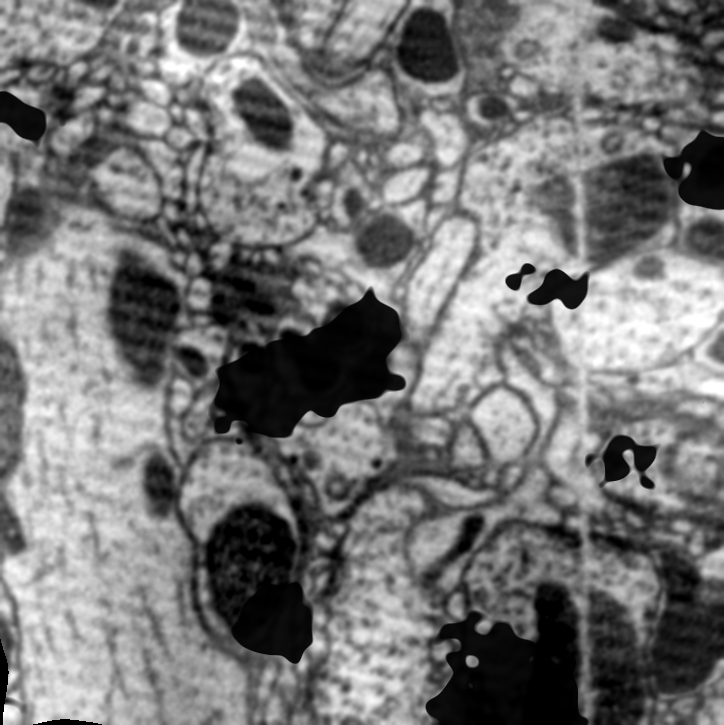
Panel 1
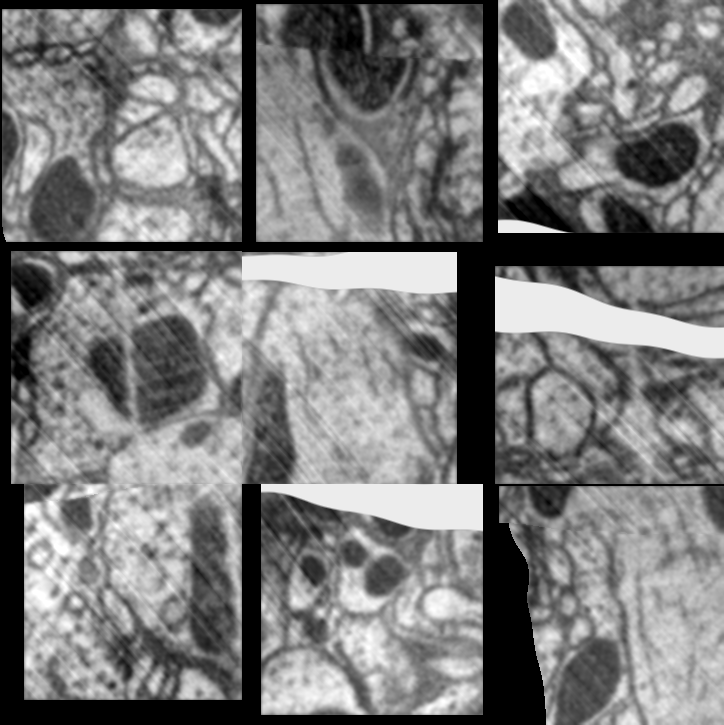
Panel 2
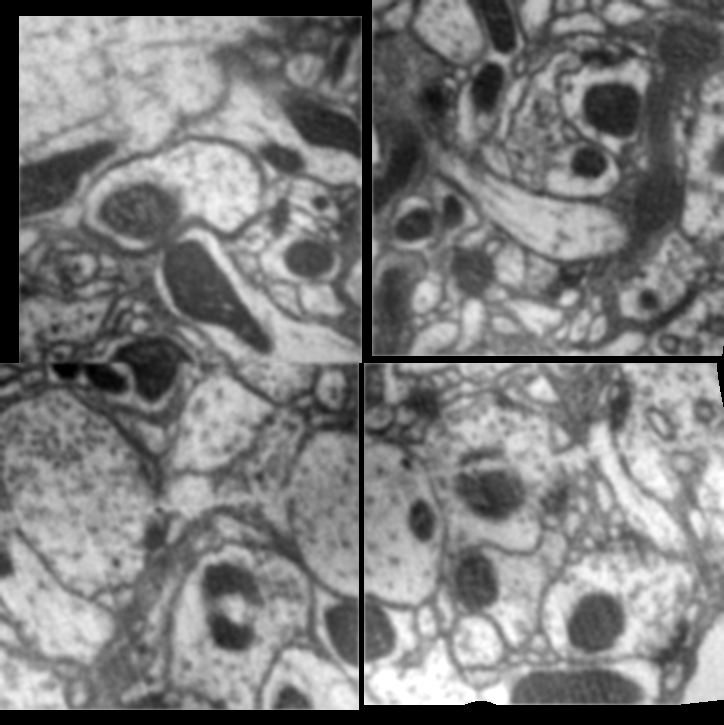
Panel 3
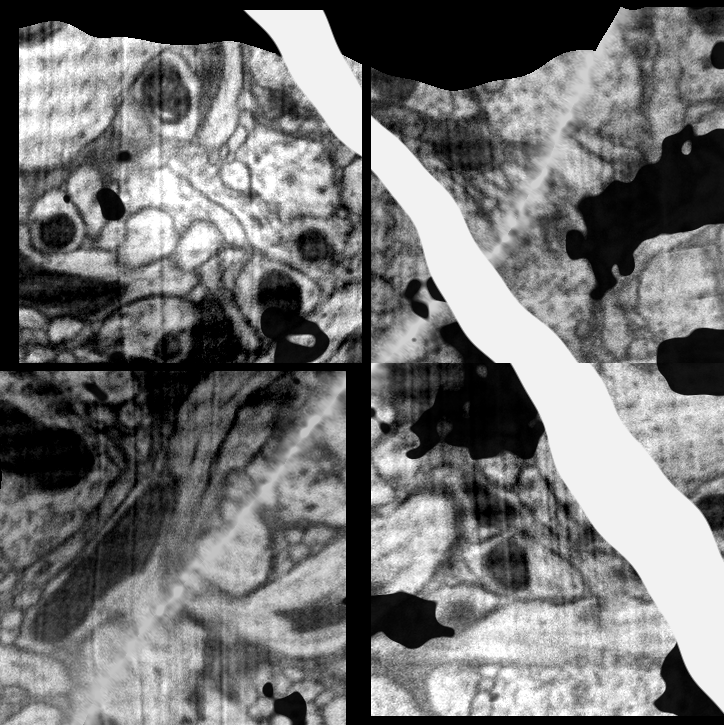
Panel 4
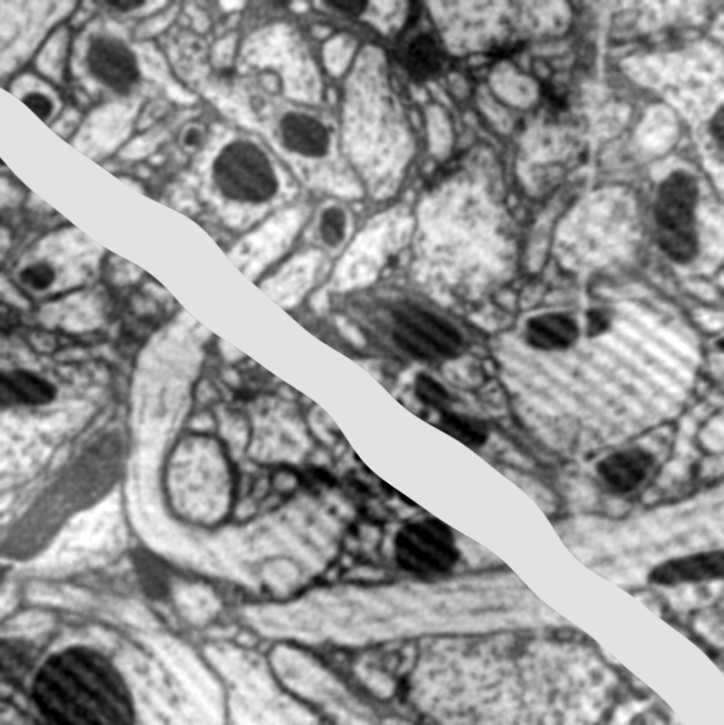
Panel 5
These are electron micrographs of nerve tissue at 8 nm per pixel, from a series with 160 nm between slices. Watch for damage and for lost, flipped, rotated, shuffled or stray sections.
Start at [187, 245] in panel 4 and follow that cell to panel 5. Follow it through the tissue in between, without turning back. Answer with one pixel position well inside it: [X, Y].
[149, 142]

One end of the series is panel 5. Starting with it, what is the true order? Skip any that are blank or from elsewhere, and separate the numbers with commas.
5, 4, 3, 2, 1

